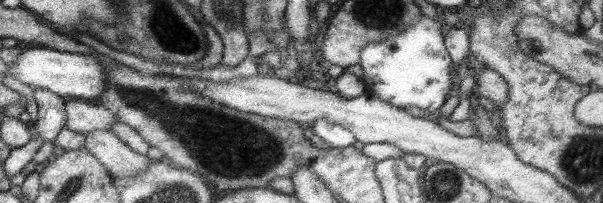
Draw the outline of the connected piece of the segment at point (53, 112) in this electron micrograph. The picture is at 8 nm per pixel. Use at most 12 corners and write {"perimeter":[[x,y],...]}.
{"perimeter":[[34,89],[34,130],[43,142],[66,123],[65,102],[58,95]]}

